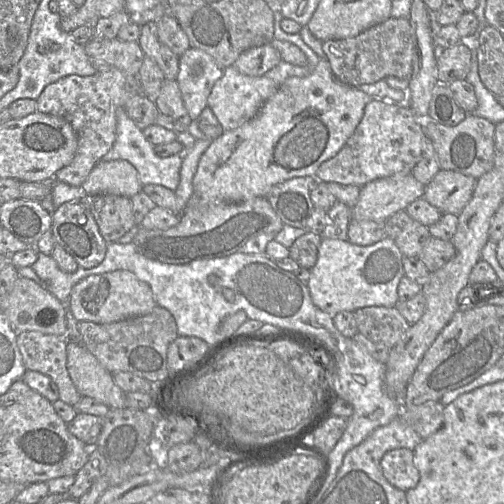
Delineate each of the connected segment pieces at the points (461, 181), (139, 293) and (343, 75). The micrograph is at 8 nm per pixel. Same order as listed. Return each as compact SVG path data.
M440 169L426 185L423 197L442 214L459 215L472 198L477 179Z
M116 270L80 280L71 290L67 308L79 322L108 324L147 315L156 305L152 290L146 282L128 270Z
M391 16L357 36L322 41L322 49L334 77L344 84L356 87L375 83L389 76L409 80L414 69L416 36L409 18Z

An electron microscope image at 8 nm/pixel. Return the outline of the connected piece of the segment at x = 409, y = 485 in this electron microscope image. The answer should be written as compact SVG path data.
M397 448L384 454L380 461L383 475L394 487L406 492L417 486L420 473L414 463L414 451Z

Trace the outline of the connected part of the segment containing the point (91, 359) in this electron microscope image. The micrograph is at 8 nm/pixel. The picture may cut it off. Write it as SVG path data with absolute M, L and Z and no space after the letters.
M68 341L67 370L82 397L90 397L109 409L125 408L126 393L82 343Z

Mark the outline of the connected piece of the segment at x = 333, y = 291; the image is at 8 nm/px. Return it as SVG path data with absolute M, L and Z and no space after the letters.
M388 236L369 246L322 238L318 259L310 271L307 287L311 299L331 317L342 311L356 311L369 306L394 307L399 298L398 285L404 276L403 254Z

